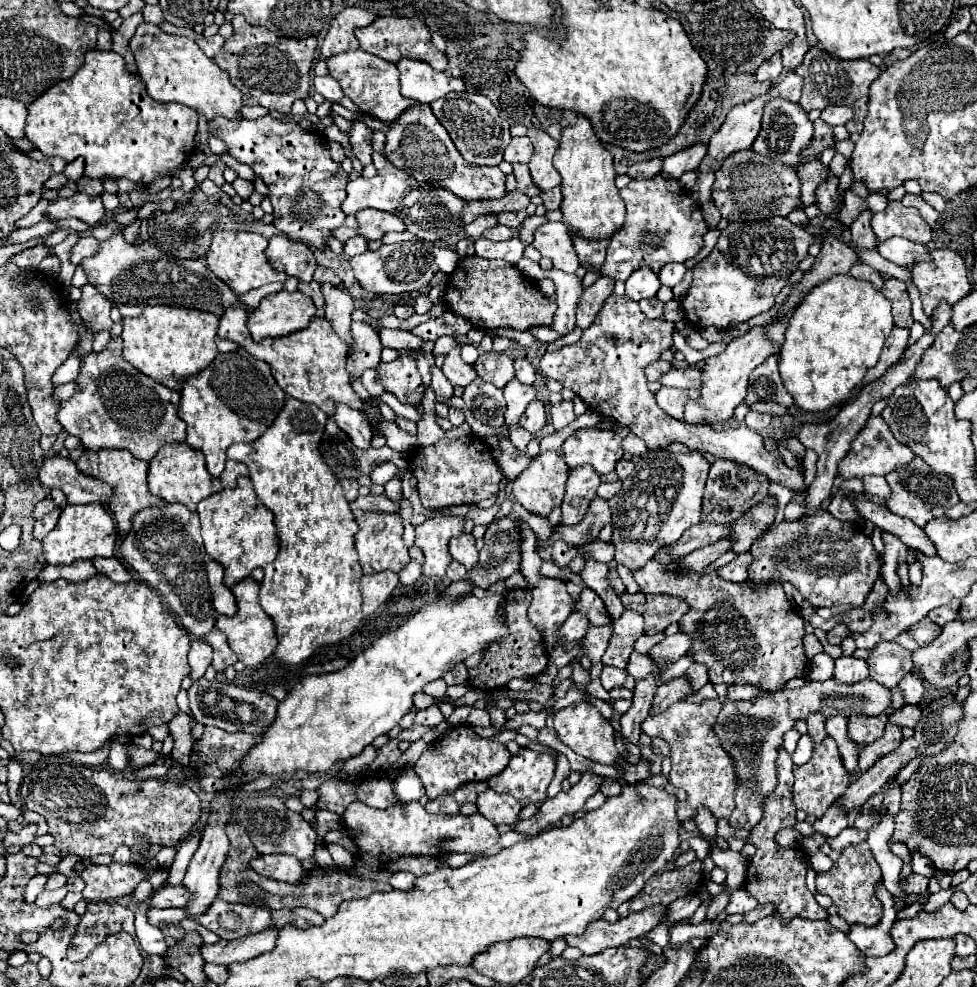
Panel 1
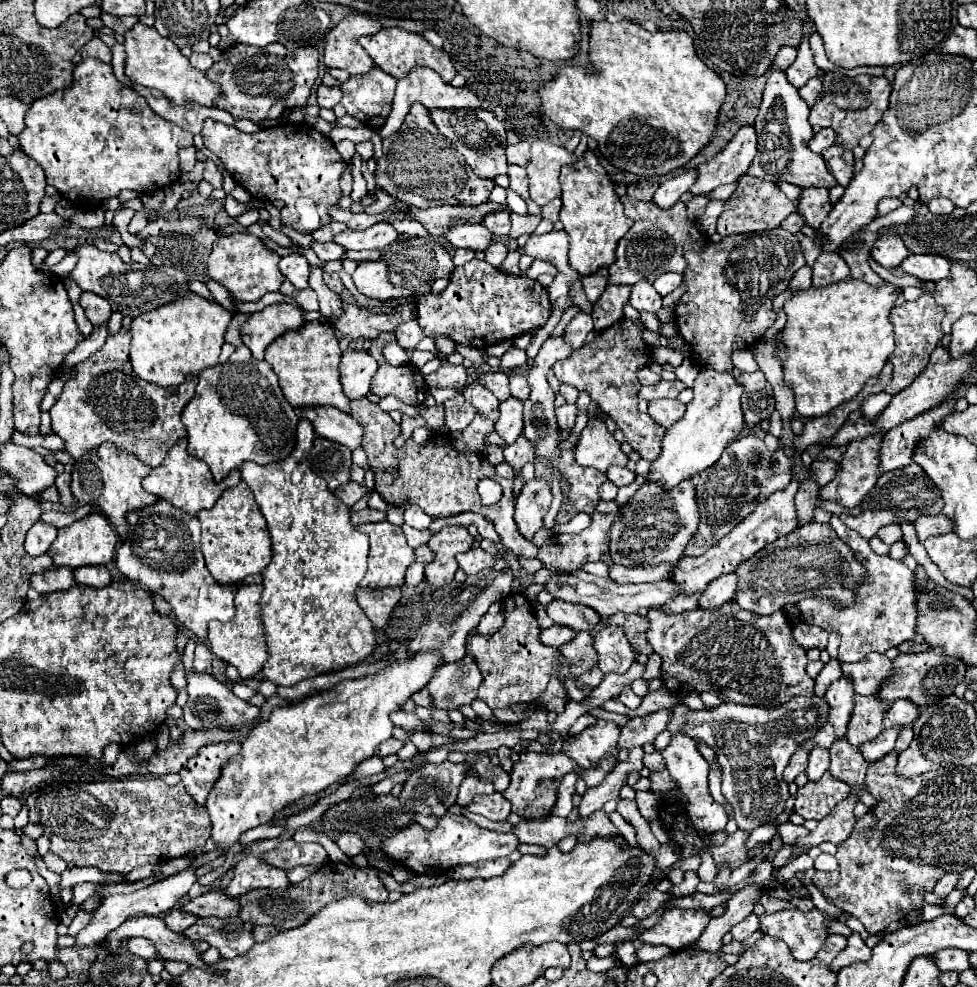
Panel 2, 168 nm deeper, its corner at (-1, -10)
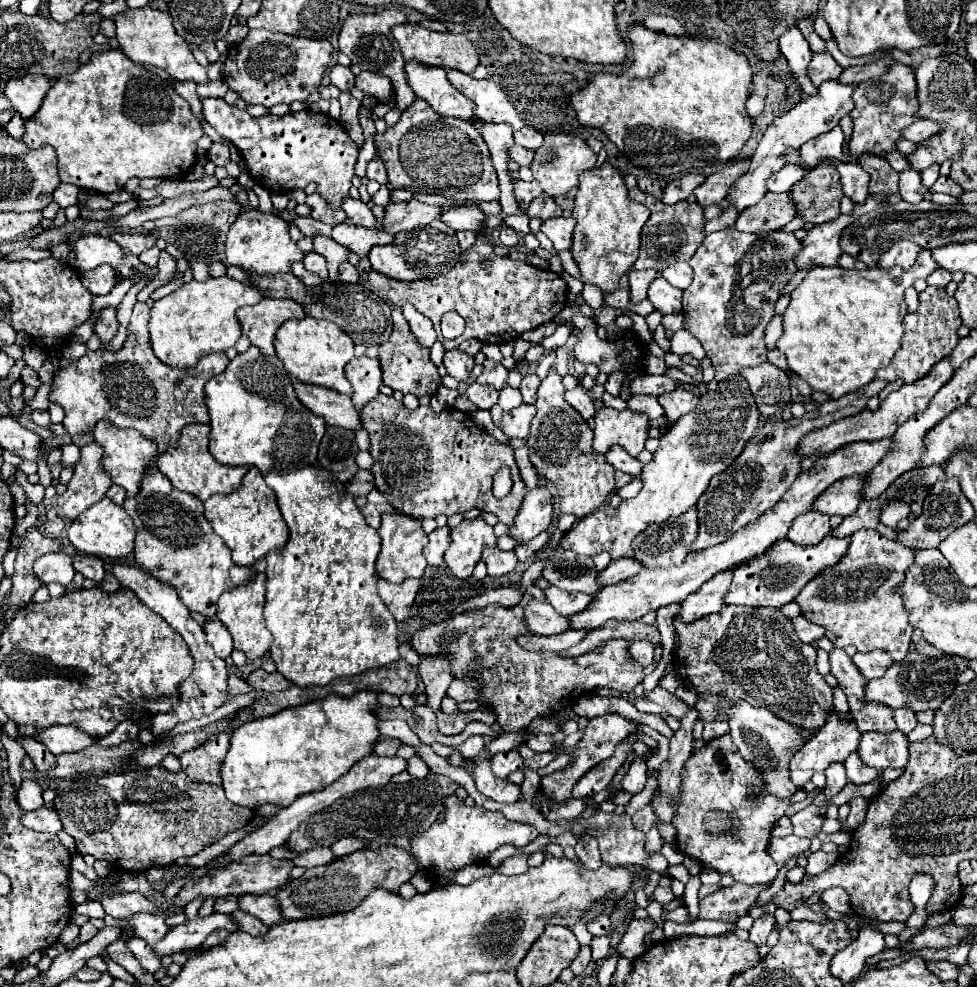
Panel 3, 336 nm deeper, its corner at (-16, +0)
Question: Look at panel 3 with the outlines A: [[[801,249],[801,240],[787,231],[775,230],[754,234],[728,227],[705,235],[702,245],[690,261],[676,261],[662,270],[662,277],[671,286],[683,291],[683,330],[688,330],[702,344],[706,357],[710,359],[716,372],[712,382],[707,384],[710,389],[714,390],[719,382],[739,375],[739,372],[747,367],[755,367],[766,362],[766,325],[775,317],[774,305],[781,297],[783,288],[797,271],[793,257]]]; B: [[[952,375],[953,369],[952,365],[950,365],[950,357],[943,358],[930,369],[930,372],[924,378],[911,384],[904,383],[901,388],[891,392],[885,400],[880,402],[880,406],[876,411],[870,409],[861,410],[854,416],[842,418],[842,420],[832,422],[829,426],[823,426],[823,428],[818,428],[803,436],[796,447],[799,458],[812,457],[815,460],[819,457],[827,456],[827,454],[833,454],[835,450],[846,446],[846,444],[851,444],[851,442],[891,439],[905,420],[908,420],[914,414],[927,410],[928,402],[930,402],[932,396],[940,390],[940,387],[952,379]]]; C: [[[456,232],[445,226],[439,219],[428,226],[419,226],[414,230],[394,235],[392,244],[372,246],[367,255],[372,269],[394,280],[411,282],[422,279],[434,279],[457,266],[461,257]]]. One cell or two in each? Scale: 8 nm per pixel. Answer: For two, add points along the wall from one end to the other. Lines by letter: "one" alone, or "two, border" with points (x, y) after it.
A: two, border (688, 261), (692, 277), (689, 284), (682, 290)
B: one
C: one

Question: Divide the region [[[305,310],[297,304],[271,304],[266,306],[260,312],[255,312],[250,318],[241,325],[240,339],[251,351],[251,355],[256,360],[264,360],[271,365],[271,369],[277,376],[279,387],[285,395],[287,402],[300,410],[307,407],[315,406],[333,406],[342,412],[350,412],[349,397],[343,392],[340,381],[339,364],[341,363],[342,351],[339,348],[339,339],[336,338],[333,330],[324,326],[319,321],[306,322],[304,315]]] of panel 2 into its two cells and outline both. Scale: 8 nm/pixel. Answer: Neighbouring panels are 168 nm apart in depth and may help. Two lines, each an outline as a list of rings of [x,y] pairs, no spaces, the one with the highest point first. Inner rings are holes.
[[[271,304],[255,312],[241,325],[240,339],[256,360],[264,360],[265,349],[286,332],[298,331],[306,323],[305,310],[297,304]]]
[[[319,321],[306,322],[298,331],[286,332],[269,345],[264,361],[271,365],[279,387],[287,402],[300,410],[315,406],[333,406],[342,412],[350,412],[349,397],[343,392],[339,364],[342,351],[333,330]]]

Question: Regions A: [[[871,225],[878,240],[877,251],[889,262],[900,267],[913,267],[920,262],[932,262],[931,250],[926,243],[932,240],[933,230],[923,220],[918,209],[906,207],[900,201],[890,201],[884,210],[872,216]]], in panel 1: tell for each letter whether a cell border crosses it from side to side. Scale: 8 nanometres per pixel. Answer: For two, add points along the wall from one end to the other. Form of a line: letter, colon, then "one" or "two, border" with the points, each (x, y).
A: two, border (878, 241), (884, 241), (892, 236), (901, 236), (912, 241), (925, 243)

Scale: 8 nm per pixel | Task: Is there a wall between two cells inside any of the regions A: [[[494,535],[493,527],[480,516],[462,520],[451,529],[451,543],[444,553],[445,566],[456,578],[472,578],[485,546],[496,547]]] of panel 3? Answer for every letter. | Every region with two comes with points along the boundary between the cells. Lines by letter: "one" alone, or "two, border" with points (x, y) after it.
A: one

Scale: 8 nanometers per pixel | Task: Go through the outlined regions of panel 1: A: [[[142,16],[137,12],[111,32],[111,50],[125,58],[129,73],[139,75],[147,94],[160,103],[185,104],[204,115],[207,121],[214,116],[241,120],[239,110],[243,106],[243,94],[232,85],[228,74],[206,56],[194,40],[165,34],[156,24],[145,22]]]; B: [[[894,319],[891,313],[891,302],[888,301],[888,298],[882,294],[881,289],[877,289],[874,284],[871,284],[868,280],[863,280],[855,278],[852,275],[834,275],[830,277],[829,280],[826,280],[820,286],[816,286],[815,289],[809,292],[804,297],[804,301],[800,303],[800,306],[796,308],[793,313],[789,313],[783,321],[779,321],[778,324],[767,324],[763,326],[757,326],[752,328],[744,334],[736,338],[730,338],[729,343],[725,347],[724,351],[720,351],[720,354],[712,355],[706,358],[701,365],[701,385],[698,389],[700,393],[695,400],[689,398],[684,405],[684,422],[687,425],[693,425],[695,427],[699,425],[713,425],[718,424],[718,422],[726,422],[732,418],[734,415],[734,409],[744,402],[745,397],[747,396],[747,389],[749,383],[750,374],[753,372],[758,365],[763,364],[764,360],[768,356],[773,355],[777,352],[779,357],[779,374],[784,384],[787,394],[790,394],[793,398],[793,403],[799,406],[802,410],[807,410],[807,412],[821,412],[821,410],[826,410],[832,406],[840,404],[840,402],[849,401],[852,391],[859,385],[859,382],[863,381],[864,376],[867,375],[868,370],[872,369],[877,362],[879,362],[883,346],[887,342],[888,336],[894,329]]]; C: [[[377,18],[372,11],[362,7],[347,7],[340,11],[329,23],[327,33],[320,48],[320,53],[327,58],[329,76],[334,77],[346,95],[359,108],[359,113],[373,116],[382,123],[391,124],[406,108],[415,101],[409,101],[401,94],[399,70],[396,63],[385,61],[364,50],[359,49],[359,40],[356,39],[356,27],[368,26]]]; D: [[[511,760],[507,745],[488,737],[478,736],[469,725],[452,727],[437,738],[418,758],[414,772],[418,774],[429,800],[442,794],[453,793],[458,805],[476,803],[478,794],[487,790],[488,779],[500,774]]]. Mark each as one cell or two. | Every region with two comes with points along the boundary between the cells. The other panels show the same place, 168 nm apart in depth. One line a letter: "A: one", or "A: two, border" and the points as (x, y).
A: two, border (143, 20), (136, 27), (128, 43), (129, 50), (134, 58), (137, 74)
B: two, border (792, 313), (786, 324), (784, 338), (777, 352)
C: two, border (358, 49), (336, 53), (327, 58)
D: two, border (486, 781), (465, 781), (454, 792)

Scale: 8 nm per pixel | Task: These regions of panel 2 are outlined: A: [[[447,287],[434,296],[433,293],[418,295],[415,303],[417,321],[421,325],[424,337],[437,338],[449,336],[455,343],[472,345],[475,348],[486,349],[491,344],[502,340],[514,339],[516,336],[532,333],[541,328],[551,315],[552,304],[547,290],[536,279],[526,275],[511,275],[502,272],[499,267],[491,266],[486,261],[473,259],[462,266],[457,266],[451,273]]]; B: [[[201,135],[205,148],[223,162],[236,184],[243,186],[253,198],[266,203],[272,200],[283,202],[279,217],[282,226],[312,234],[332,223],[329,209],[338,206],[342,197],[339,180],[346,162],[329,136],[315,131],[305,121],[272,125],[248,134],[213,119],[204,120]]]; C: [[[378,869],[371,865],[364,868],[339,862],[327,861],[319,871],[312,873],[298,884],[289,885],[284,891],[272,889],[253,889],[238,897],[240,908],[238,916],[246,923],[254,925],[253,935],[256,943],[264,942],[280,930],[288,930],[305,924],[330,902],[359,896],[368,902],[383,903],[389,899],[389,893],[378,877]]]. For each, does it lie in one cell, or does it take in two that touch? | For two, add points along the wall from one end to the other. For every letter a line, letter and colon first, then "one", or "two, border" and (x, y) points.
A: one
B: one
C: two, border (254, 926), (257, 924), (269, 924), (280, 929)

